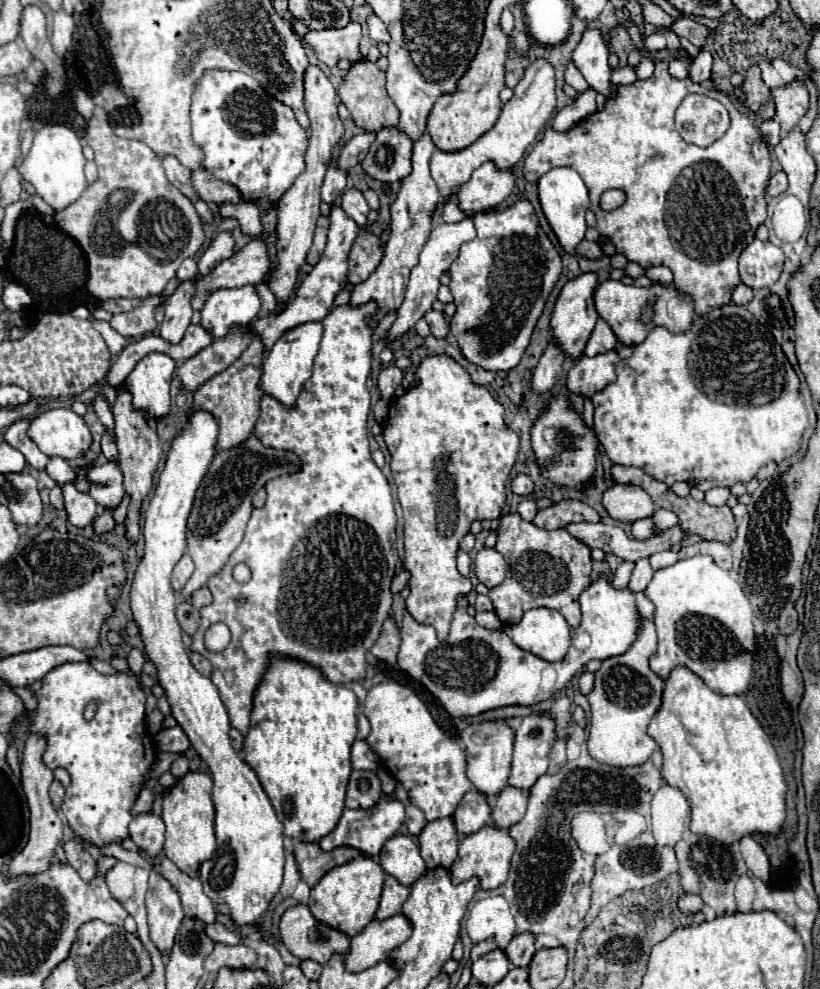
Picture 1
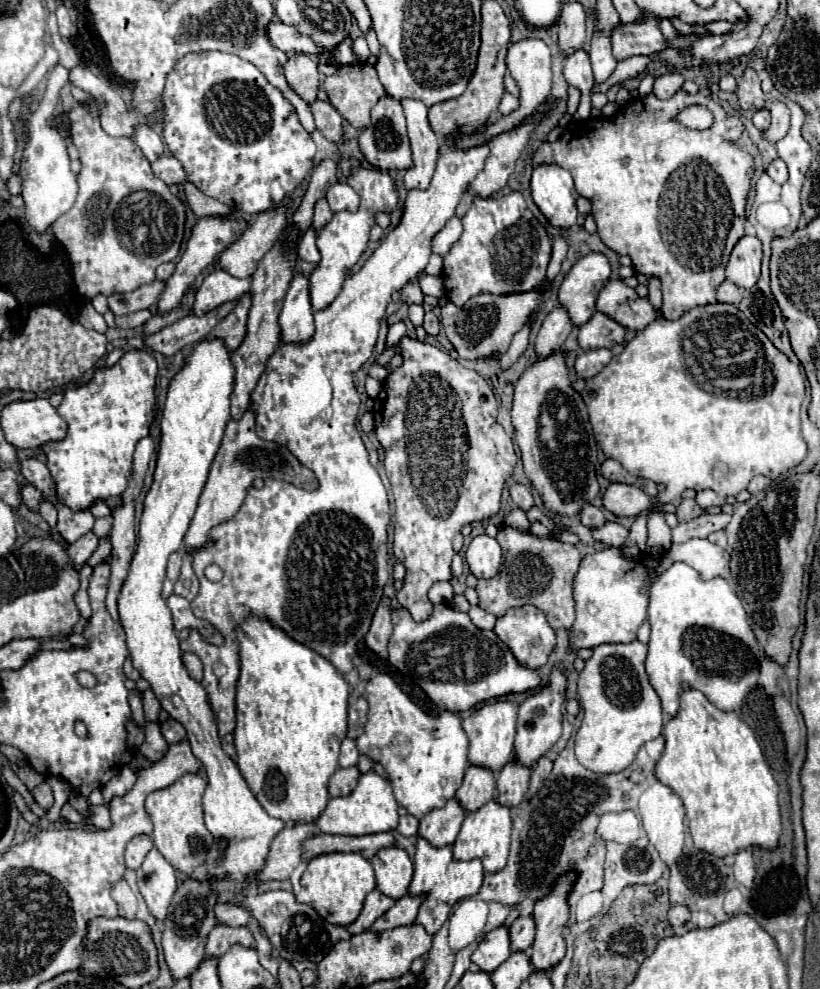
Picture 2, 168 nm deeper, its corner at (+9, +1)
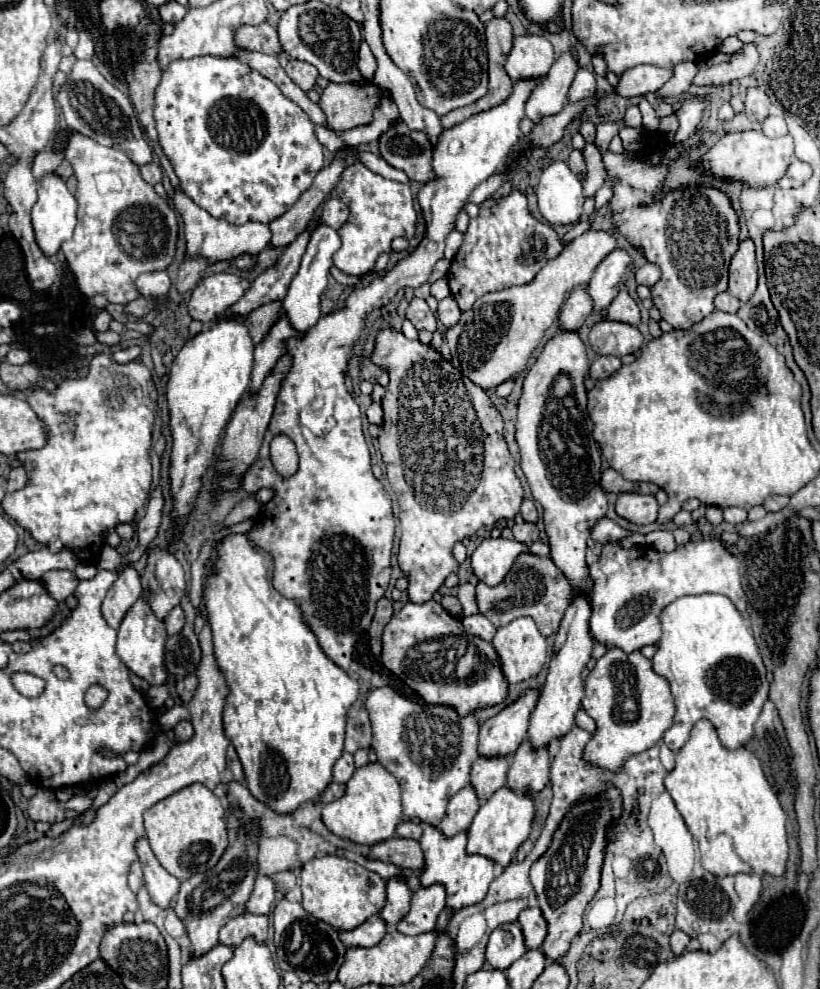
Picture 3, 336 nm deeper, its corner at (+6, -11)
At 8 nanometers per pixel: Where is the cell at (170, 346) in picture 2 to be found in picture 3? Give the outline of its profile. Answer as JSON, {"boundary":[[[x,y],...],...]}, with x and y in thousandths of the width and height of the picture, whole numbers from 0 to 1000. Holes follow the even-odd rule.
{"boundary":[[[377,235],[365,237],[365,241],[360,241],[348,251],[340,265],[330,273],[323,273],[321,277],[316,277],[311,281],[311,285],[296,297],[296,301],[282,311],[282,317],[301,320],[306,313],[311,313],[326,305],[333,305],[335,301],[348,301],[350,289],[355,287],[355,281],[365,273],[365,265],[367,265],[370,253],[374,251],[374,245],[377,245]]]}

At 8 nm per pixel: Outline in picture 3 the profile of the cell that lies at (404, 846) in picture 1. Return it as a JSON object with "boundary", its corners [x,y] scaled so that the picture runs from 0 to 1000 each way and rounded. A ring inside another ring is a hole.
{"boundary":[[[487,888],[472,890],[472,912],[470,912],[462,928],[474,938],[482,938],[489,932],[489,928],[499,922],[499,910],[501,910],[501,902],[499,902],[494,890],[487,890]]]}

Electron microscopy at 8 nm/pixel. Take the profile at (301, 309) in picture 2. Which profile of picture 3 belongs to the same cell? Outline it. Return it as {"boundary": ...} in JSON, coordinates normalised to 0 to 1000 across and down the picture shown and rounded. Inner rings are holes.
{"boundary":[[[387,229],[382,235],[379,235],[379,243],[374,247],[374,253],[367,261],[367,269],[365,269],[365,275],[360,277],[360,281],[355,283],[355,289],[352,289],[352,295],[350,299],[345,301],[345,313],[350,315],[350,322],[355,326],[355,330],[365,336],[374,336],[379,330],[387,328],[387,324],[391,322],[391,313],[389,313],[389,305],[391,305],[391,299],[396,297],[399,293],[399,279],[401,279],[401,273],[406,269],[406,263],[404,259],[416,251],[416,241],[411,237],[411,233],[401,231],[401,229]]]}

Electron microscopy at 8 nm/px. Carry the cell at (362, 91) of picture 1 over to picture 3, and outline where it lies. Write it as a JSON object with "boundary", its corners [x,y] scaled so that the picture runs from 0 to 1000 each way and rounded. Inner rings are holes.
{"boundary":[[[401,85],[389,101],[401,131],[428,131],[455,121],[462,91],[455,85]]]}

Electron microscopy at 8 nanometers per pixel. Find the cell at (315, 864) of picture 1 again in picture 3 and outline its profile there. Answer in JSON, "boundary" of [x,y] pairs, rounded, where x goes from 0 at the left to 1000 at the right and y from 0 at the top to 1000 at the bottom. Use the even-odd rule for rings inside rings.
{"boundary":[[[472,847],[452,857],[452,868],[460,868],[465,872],[477,872],[487,878],[501,878],[501,880],[513,880],[518,876],[516,859],[509,849],[496,849],[496,847]]]}

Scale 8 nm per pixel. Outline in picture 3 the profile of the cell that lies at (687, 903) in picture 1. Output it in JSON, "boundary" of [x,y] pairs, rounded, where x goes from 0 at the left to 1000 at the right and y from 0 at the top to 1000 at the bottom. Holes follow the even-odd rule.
{"boundary":[[[823,940],[823,942],[818,944],[818,961],[821,961],[821,965],[823,965],[823,967],[833,965],[835,959],[838,959],[838,954],[840,954],[840,950],[843,950],[843,948],[840,948],[835,942]]]}

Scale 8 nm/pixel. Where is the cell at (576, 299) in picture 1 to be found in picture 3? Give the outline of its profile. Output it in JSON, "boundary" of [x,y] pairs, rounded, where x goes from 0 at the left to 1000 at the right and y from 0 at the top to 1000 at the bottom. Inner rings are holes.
{"boundary":[[[750,251],[728,269],[728,273],[716,289],[721,301],[726,301],[726,313],[735,313],[745,307],[750,297],[762,287],[767,269],[770,269],[770,259],[760,251]]]}

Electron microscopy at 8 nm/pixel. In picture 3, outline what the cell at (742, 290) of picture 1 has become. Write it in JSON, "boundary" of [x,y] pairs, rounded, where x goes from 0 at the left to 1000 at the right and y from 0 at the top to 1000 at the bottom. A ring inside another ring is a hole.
{"boundary":[[[879,295],[879,297],[874,297],[872,299],[872,311],[874,313],[882,313],[882,315],[899,315],[901,313],[901,309],[904,309],[904,305],[896,301],[896,299],[891,299],[889,295]]]}

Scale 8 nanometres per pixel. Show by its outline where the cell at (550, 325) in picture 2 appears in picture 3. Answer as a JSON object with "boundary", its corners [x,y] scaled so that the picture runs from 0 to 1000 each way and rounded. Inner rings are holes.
{"boundary":[[[713,289],[701,291],[689,303],[682,317],[684,334],[706,334],[721,315],[723,315],[723,301],[718,299],[716,291]]]}

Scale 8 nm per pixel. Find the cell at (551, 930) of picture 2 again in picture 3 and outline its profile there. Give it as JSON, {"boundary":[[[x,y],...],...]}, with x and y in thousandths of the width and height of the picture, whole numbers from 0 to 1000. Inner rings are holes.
{"boundary":[[[740,793],[740,797],[723,807],[701,811],[677,839],[667,861],[648,876],[645,888],[657,906],[657,918],[670,934],[660,961],[672,971],[684,969],[694,961],[699,946],[704,946],[711,938],[711,920],[733,896],[740,843],[748,831],[757,827],[757,821],[760,807],[748,793]]]}

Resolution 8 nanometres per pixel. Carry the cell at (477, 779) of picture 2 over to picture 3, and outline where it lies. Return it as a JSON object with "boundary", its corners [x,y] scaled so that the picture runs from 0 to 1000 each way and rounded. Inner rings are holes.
{"boundary":[[[584,764],[574,777],[574,793],[579,795],[584,809],[596,807],[618,793],[621,766],[618,764]]]}

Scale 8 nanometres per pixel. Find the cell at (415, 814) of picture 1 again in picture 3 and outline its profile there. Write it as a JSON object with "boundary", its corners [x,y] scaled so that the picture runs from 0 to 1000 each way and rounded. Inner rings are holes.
{"boundary":[[[489,831],[484,835],[484,845],[489,845],[489,847],[506,847],[506,849],[511,849],[513,843],[516,843],[516,839],[506,831]]]}

